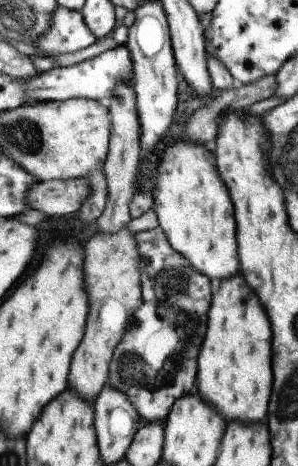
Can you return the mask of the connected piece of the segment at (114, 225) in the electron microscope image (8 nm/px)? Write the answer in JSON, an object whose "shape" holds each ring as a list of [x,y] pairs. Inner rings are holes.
{"shape":[[[132,80],[116,82],[110,98],[106,102],[109,114],[108,151],[103,162],[103,174],[107,185],[106,203],[98,216],[95,233],[114,233],[128,224],[131,219],[128,204],[134,195],[135,172],[139,162],[140,124],[136,111],[136,98]]]}

